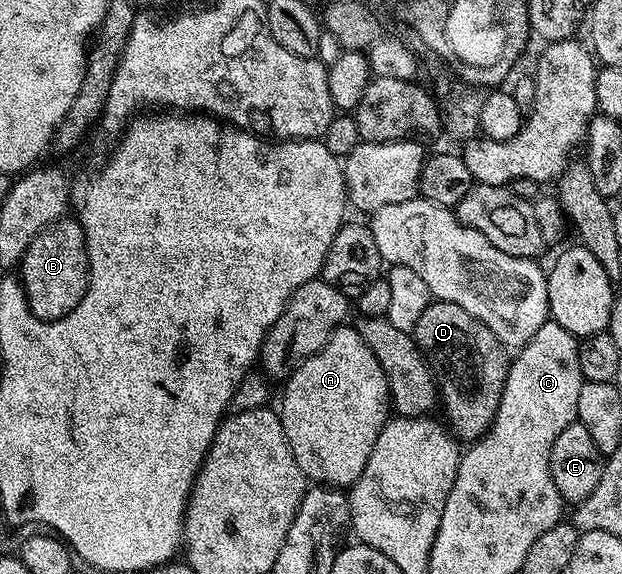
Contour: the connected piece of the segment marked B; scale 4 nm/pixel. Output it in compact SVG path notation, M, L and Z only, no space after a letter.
M62 217L49 222L30 241L19 264L19 277L30 311L42 321L59 321L72 313L88 289L87 240L79 221Z

